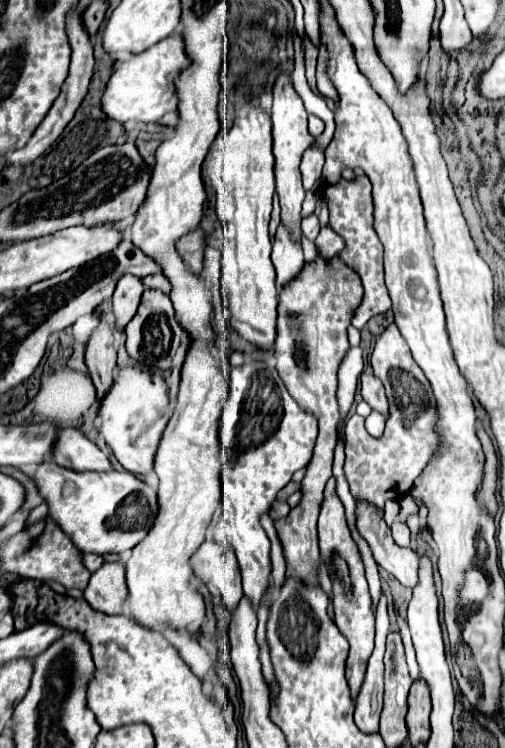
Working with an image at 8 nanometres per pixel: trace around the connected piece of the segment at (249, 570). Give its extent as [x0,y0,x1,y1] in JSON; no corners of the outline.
[215,360,318,610]

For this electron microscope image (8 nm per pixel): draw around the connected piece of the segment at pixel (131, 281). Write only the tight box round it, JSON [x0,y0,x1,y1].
[112,276,144,332]

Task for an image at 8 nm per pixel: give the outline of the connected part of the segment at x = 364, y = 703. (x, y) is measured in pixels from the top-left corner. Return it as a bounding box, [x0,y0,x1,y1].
[354,596,388,732]

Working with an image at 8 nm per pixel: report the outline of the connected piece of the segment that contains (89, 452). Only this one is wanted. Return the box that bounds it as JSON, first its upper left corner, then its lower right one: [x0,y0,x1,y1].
[52,428,112,472]

